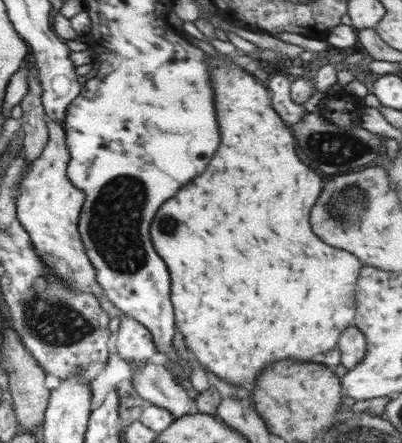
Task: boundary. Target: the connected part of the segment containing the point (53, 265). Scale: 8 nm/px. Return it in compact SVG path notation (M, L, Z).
M47 116L46 125L47 142L20 182L16 217L29 234L37 254L52 273L63 279L74 291L93 293L97 298L105 297L78 231L80 212L86 196L80 188L73 186L68 177L70 152L65 144L64 128Z

